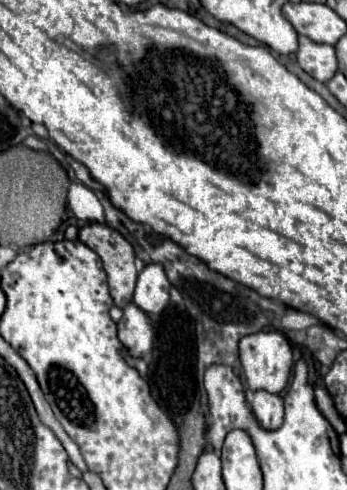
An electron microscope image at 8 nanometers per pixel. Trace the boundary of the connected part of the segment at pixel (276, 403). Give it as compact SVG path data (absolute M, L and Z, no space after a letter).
M256 391L252 395L252 411L260 427L272 431L278 429L284 421L284 401L280 395L272 395L266 391Z

